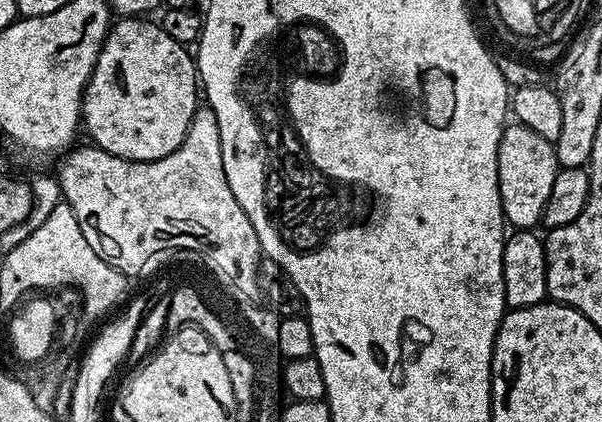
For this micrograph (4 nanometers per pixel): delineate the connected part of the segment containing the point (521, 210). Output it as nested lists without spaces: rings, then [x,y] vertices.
[[[519,124],[505,125],[502,140],[498,144],[498,192],[504,221],[509,227],[530,230],[541,225],[557,169],[553,143],[538,136],[538,132],[531,128]]]

